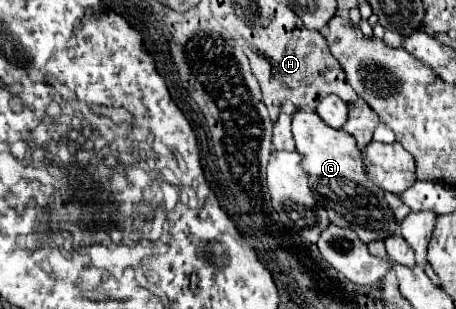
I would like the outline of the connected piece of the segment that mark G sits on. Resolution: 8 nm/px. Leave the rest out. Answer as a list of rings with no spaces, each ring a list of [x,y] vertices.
[[[295,111],[291,115],[291,131],[295,147],[303,155],[303,169],[309,175],[309,189],[315,201],[327,209],[333,225],[353,229],[365,243],[373,239],[387,239],[395,233],[397,225],[389,205],[383,201],[383,189],[365,177],[363,153],[357,149],[355,139],[343,129],[323,125],[315,111]]]

